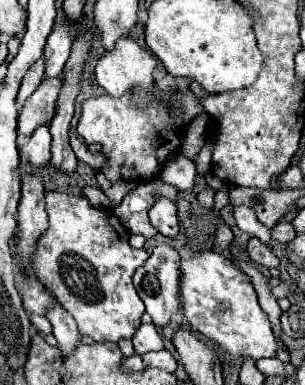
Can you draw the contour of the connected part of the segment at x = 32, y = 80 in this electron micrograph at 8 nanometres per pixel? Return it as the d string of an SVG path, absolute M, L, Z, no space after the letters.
M40 57L30 69L28 73L24 75L22 79L22 85L20 85L20 91L18 91L18 109L20 105L24 105L24 101L34 93L34 89L40 85L40 81L44 79L44 71L46 71L46 65L44 65L44 57Z

